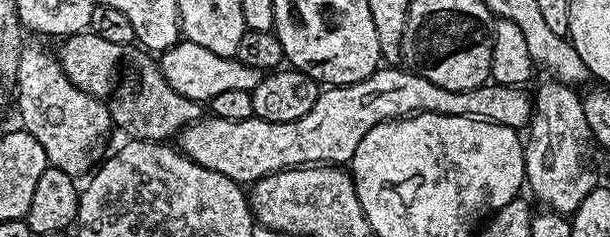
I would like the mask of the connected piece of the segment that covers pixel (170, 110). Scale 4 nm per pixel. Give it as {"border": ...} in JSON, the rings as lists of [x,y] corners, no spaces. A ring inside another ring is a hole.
{"border":[[[88,31],[64,38],[60,45],[61,50],[56,50],[55,56],[63,67],[67,79],[71,79],[75,87],[87,91],[92,97],[104,103],[114,126],[118,130],[121,128],[126,133],[124,135],[126,138],[165,143],[171,139],[168,137],[176,138],[182,129],[201,120],[202,102],[187,99],[187,95],[179,95],[179,91],[175,91],[175,87],[171,87],[171,83],[167,83],[167,79],[161,74],[160,64],[144,48],[136,44],[111,43],[108,39],[99,39],[99,35]]]}

